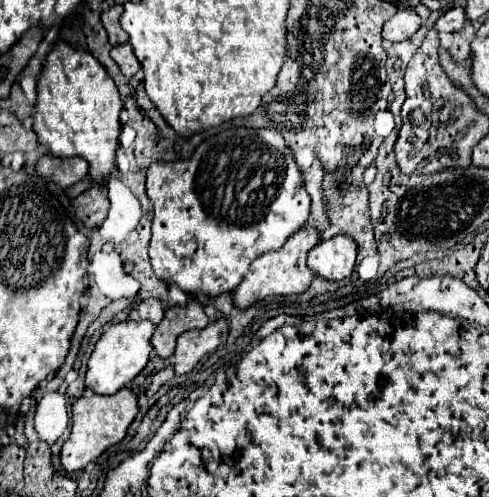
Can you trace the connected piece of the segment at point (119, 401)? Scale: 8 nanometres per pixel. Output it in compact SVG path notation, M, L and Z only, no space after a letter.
M124 388L120 390L120 394L112 394L112 398L104 398L98 394L82 396L72 404L72 410L72 432L60 450L60 466L64 468L64 472L80 472L88 462L96 460L106 448L118 444L126 436L130 422L138 414L138 398L132 390Z

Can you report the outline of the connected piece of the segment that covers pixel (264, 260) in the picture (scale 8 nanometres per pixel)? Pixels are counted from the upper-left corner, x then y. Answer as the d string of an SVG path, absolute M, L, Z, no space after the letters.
M304 226L292 238L288 238L288 242L280 250L274 250L274 252L268 252L268 254L262 254L260 258L256 258L250 264L248 274L242 278L242 282L236 286L236 290L232 290L232 304L240 310L246 310L254 302L258 302L266 296L306 292L314 278L312 270L308 270L308 266L306 266L306 256L310 252L310 248L314 248L316 244L318 244L318 230Z

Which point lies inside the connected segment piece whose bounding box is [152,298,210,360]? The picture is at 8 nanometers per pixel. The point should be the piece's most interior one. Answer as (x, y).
(176, 320)

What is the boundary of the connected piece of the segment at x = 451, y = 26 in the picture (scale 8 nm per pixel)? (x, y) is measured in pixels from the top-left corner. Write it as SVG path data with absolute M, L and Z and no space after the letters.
M450 8L446 10L434 24L434 28L438 32L454 32L454 30L460 30L466 22L466 16L464 16L464 8Z

